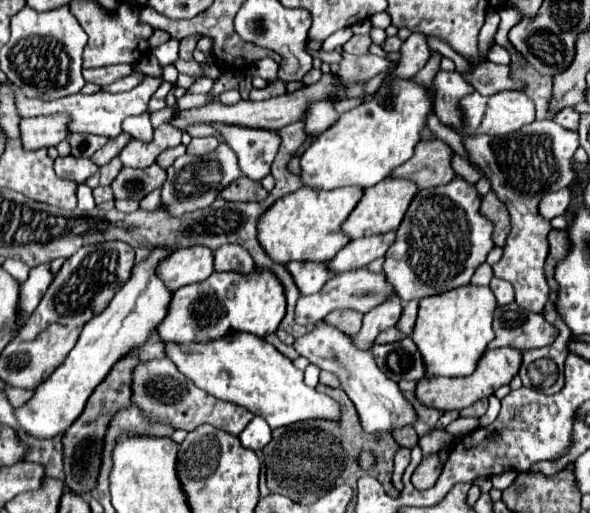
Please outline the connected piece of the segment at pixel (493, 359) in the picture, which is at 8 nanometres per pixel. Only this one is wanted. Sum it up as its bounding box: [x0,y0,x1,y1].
[416,348,522,410]

